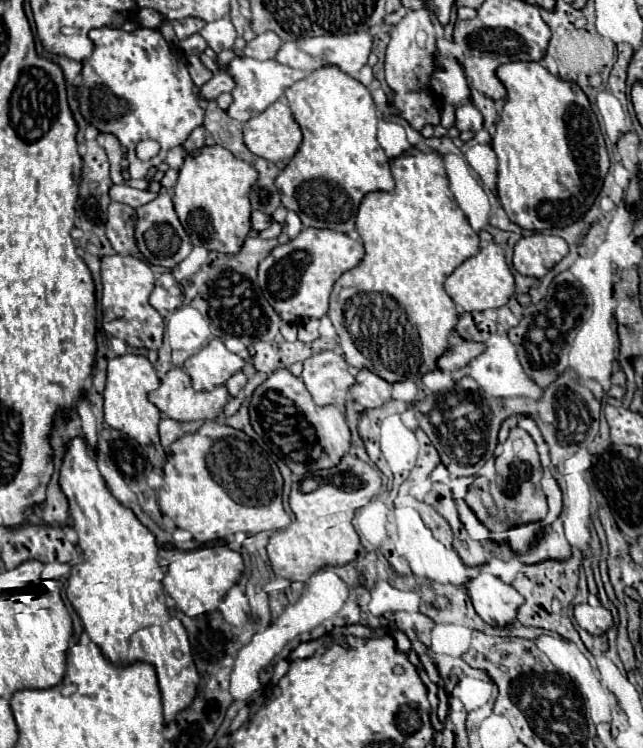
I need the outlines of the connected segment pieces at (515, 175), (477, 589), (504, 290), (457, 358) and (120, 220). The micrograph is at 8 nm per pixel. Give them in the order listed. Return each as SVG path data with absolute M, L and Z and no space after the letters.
M539 61L505 63L497 69L497 77L507 89L507 101L491 141L499 159L497 195L501 205L509 219L523 229L543 231L551 227L567 227L589 211L609 171L605 141L591 103L577 83L551 75Z
M479 571L477 577L469 579L467 591L479 617L493 627L513 623L517 619L519 605L525 603L513 585L507 585L499 577L485 571Z
M493 241L483 245L475 257L469 257L447 277L445 291L459 307L463 307L463 311L485 311L503 307L515 291L515 281L507 267L503 249Z
M463 341L455 347L449 347L439 359L437 359L437 369L441 371L455 371L465 367L473 357L477 357L481 351L485 349L483 343L475 343L475 341Z
M113 201L107 209L107 223L105 223L105 235L111 243L111 247L119 255L127 255L135 251L133 241L133 225L135 225L135 209Z

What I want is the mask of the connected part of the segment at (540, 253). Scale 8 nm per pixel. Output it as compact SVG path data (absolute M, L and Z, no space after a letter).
M533 233L517 241L513 267L521 275L543 277L557 261L561 261L567 255L567 251L569 247L565 239L545 233Z

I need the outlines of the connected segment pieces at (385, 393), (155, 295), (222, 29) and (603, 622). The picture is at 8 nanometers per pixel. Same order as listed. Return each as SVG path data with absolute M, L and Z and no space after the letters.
M361 369L355 379L355 385L349 387L349 395L363 407L379 407L391 399L391 383L377 377L369 369Z
M165 271L157 281L155 281L155 289L149 297L151 307L155 307L161 315L169 315L171 311L175 311L181 303L183 303L183 293L181 293L181 285L173 279L173 275L169 271Z
M223 17L223 19L219 19L219 21L207 23L207 25L199 31L199 35L207 41L207 45L209 45L215 53L219 53L219 51L223 51L223 49L231 49L231 47L233 47L233 41L235 41L235 37L237 37L235 27L233 27L233 23L231 23L229 17Z
M581 603L581 605L575 605L573 613L575 613L579 627L593 633L593 635L603 635L613 625L611 611L601 607L601 605L591 607L589 603Z

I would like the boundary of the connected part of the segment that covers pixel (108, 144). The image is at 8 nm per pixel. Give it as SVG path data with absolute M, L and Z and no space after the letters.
M103 135L101 147L105 149L105 153L109 157L109 163L111 163L111 181L113 183L123 183L123 177L121 177L121 159L123 159L121 143L113 135Z

